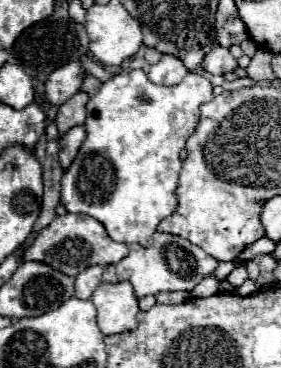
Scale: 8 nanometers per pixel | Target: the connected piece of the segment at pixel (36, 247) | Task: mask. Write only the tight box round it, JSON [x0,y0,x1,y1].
[24,214,128,276]

